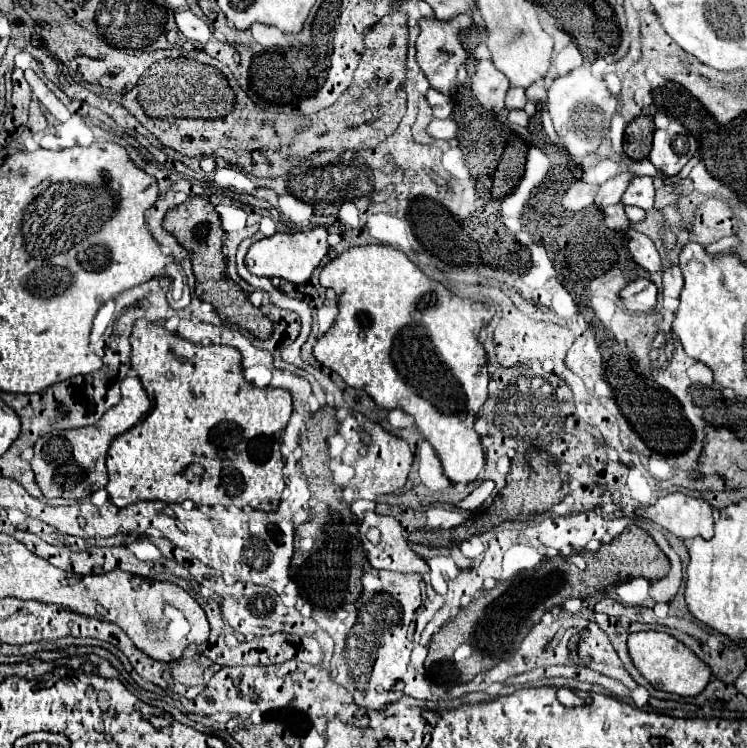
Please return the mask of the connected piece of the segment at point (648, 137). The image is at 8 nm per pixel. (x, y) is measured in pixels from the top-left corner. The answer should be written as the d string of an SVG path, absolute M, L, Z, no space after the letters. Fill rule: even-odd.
M639 116L633 122L629 122L629 126L625 130L625 138L623 138L625 154L631 160L647 158L649 150L651 150L653 132L655 132L655 124L653 124L653 118L649 118L649 116Z

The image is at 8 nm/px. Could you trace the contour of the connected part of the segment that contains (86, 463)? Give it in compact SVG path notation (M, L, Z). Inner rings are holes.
M129 376L121 384L123 398L117 406L107 410L103 418L87 428L77 430L55 430L45 436L41 436L35 444L35 456L31 460L35 482L41 488L45 498L85 498L93 494L95 490L103 488L107 484L107 468L105 468L105 456L107 448L125 430L129 430L137 420L141 420L149 412L149 398L139 382L137 376ZM71 444L71 450L69 450Z

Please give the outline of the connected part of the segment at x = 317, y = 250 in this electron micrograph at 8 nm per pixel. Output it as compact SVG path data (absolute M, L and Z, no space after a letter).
M313 228L307 232L297 234L273 234L271 238L263 238L255 244L251 244L245 266L255 276L265 278L283 278L293 284L305 284L313 270L319 266L319 262L325 258L329 246L327 246L327 230L325 228Z

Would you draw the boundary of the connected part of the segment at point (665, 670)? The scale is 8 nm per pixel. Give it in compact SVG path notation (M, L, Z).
M649 630L649 632L629 634L627 650L639 674L657 690L679 696L697 696L711 680L711 668L703 660L699 660L685 644L677 642L673 636L665 632Z

